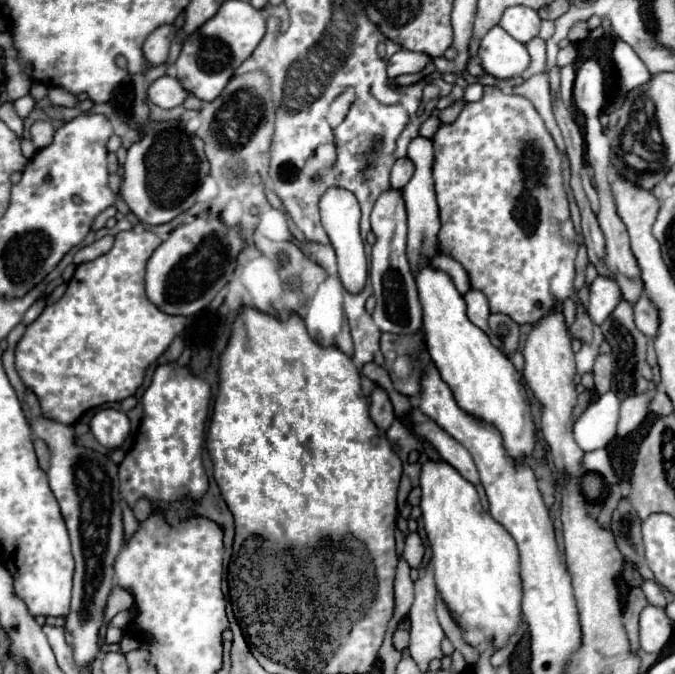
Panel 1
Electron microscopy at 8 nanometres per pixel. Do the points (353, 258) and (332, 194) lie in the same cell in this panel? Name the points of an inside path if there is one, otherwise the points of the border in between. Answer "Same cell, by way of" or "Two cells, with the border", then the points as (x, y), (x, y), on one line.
Same cell, by way of (343, 226)

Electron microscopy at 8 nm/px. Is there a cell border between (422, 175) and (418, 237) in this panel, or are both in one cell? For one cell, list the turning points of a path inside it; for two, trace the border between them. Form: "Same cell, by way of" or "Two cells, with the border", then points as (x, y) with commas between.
Same cell, by way of (416, 206)

